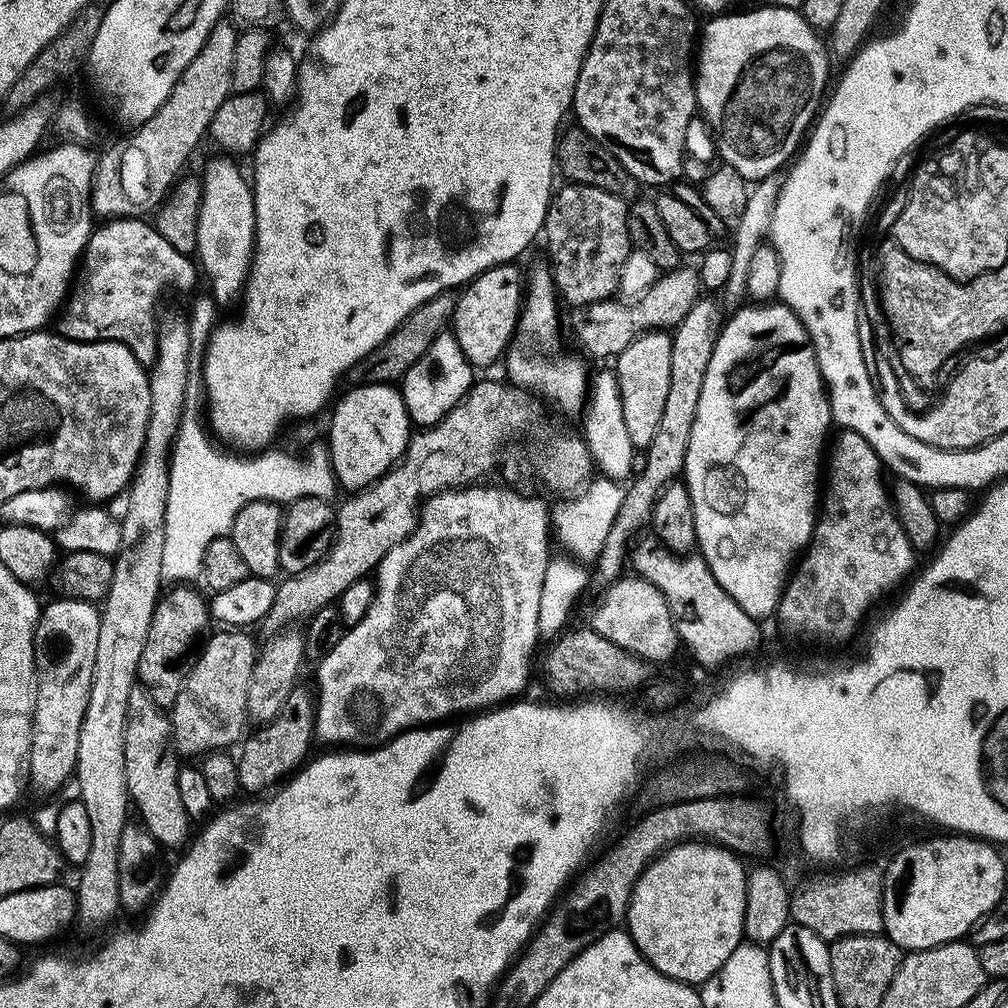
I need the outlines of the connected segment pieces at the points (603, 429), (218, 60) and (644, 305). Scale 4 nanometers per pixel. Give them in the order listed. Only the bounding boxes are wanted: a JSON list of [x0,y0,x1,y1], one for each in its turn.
[[582,371,636,482],[92,22,238,218],[571,266,701,357]]

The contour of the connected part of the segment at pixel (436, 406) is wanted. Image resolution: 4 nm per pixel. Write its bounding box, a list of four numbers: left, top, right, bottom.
[398,330,473,429]

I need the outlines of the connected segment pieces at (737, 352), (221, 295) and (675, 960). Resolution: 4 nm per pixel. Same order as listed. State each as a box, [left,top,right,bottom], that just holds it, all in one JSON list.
[[682,302,834,622],[195,158,256,306],[626,842,748,986]]

